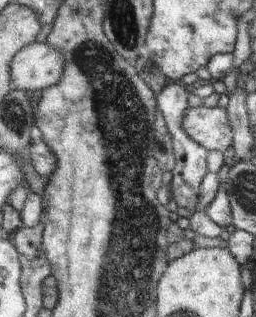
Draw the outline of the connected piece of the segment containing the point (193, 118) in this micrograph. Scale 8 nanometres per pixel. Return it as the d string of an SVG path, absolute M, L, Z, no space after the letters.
M204 105L189 108L183 116L183 130L196 144L209 151L230 153L233 132L224 108Z

